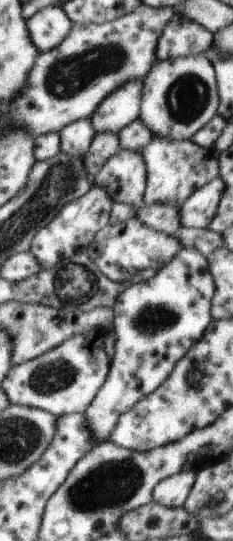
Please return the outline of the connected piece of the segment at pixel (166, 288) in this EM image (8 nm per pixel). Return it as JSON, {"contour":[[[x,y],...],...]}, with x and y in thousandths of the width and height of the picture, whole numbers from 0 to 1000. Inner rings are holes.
{"contour":[[[785,457],[712,492],[609,521],[549,523],[485,567],[489,658],[468,686],[386,750],[361,762],[412,821],[472,815],[506,773],[652,728],[747,684],[755,669],[867,625],[910,595],[906,555],[923,525],[893,481],[837,458]]]}

